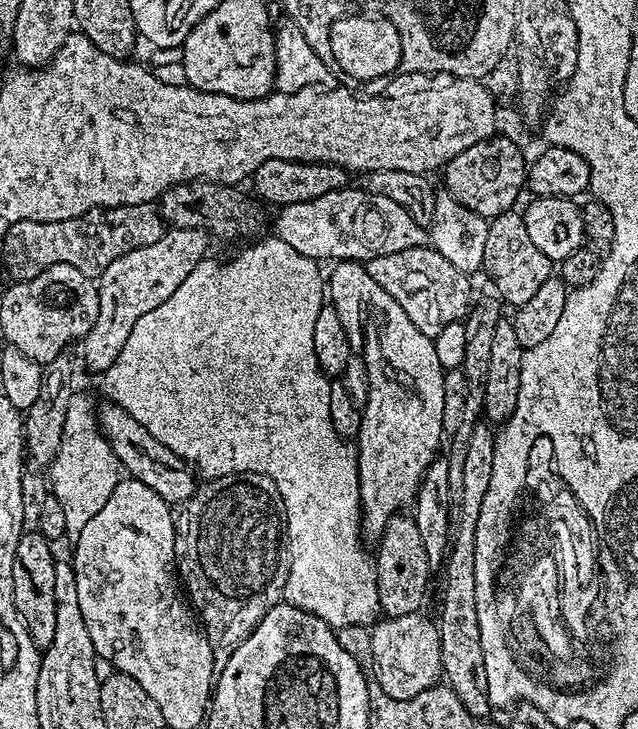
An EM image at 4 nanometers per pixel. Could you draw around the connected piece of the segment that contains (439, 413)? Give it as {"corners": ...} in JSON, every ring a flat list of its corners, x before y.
{"corners":[[341,260,335,265,336,268,332,272,332,280,330,276,330,300,338,310,338,314,342,318,342,322,347,324,349,329,356,330,360,327,360,332,364,335,364,349,362,355,364,365,368,367,368,403,363,409,363,424,358,435,358,455,356,464,360,474,360,505,362,507,362,532,365,537,375,536,380,538,384,534,384,528,388,524,388,520,392,516,397,515,401,510,416,500,418,493,424,483,424,478,431,467,441,455,440,439,446,436,444,430,444,373,445,368,440,365,438,354,436,353,436,345,433,337,422,334,422,330,418,330,418,326,414,326,414,322,410,322,410,318,406,314,406,310,402,310,402,306,398,306,398,302,390,294,386,294,386,290,382,290,382,286,378,286,378,282,374,282,374,278,370,278,367,267,363,263,356,263,352,260]]}

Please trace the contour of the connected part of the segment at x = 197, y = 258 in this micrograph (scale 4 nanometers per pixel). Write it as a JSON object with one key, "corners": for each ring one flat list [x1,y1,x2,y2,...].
{"corners":[[172,228,165,231,158,242,150,246,142,246,138,250,130,250,122,254,98,278,98,287,100,290,100,305,98,306,98,318,94,326,89,330,86,337,86,347,88,355,88,367,93,373,107,373,115,369,118,361,124,355,124,349,129,347,133,332,137,331,139,322,144,316,150,314,150,310,162,308,167,300,172,299,173,294,180,291,183,284,187,284,188,277,195,273,196,269,201,267,205,259,204,251,208,248,209,233,203,228]]}

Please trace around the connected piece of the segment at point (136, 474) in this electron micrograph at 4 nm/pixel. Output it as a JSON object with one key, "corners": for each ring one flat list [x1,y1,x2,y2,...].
{"corners":[[104,402,98,408,99,427,107,437,114,454,121,460,123,469,129,477,141,480,150,490,158,493,169,506,183,505,184,501,196,495,198,491,198,476,190,467,187,460,183,460,174,450,170,450,158,438,148,433,145,421,136,420,131,412,122,406,111,402]]}

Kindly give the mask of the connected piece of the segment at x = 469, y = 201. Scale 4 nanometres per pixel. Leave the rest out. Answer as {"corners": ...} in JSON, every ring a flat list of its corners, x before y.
{"corners":[[497,134,488,140,475,143,446,164,442,170,445,189,456,200,481,217,491,220,511,211,527,183,528,158,510,138]]}

